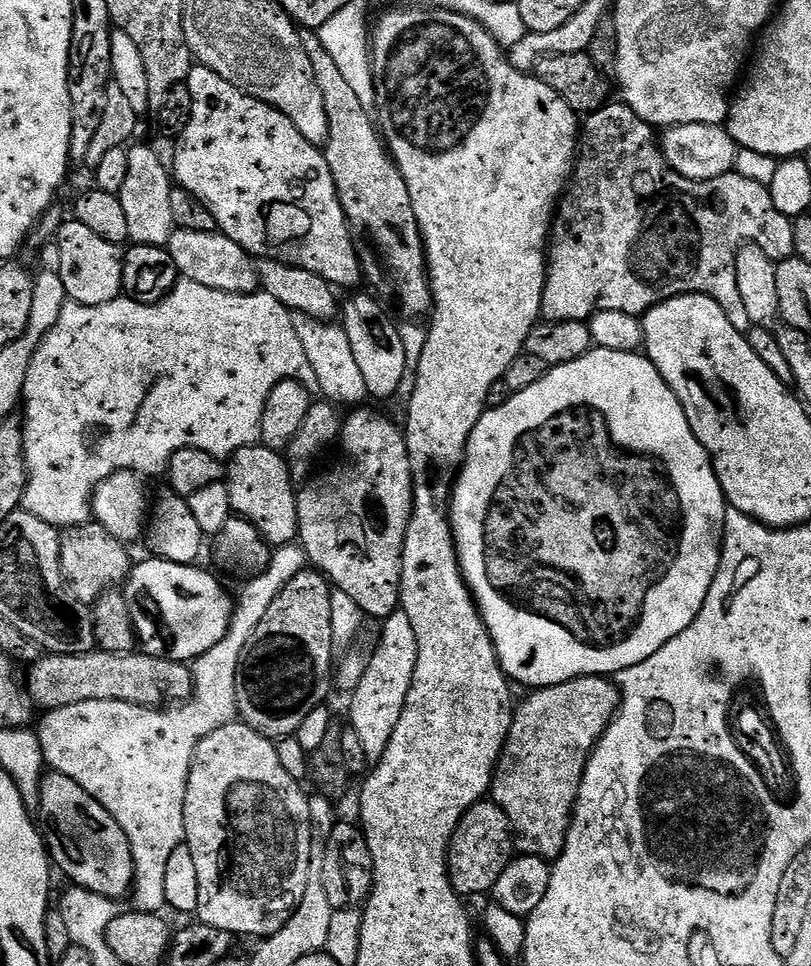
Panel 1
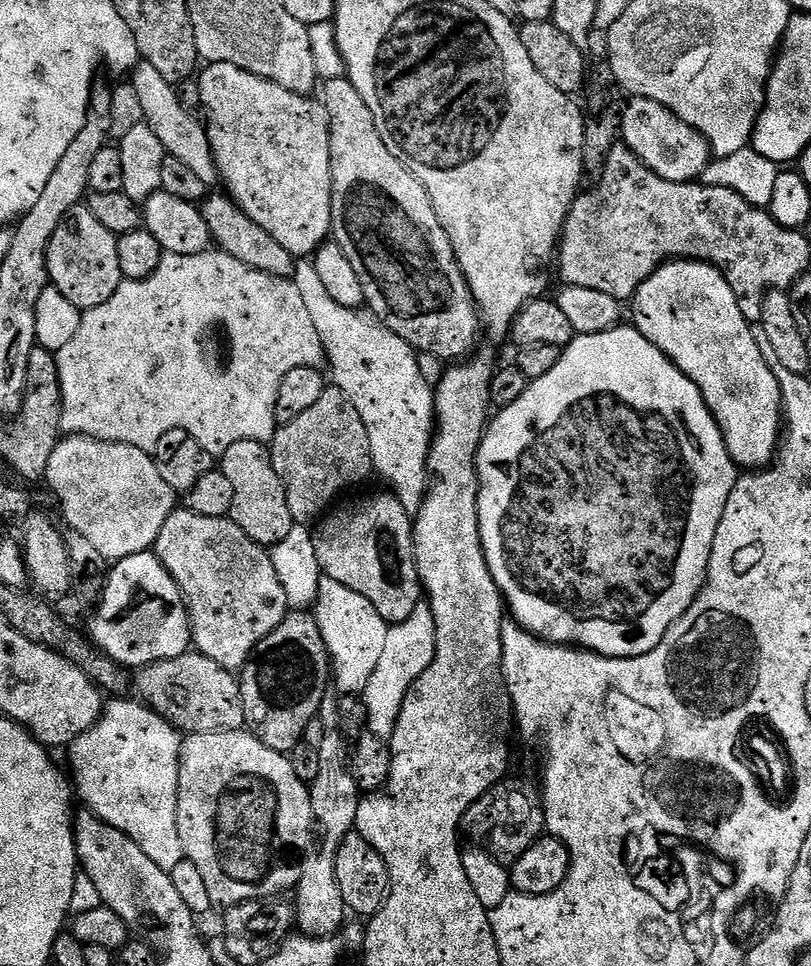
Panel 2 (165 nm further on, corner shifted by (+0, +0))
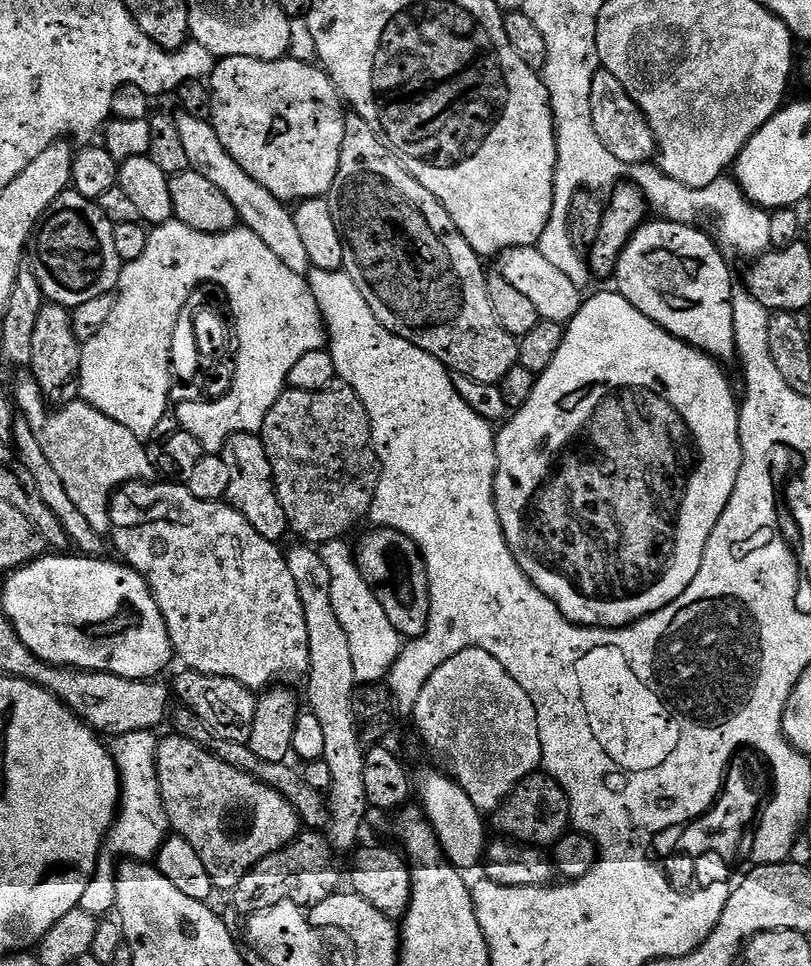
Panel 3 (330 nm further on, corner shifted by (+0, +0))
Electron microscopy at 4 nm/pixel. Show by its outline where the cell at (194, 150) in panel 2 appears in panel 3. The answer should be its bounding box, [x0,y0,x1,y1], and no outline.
[175,111,312,277]

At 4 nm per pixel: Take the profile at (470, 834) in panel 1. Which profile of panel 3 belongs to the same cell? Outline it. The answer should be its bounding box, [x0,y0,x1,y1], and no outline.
[490,770,570,850]

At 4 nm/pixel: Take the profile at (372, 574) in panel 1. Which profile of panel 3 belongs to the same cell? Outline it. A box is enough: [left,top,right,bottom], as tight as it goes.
[354,527,430,638]

